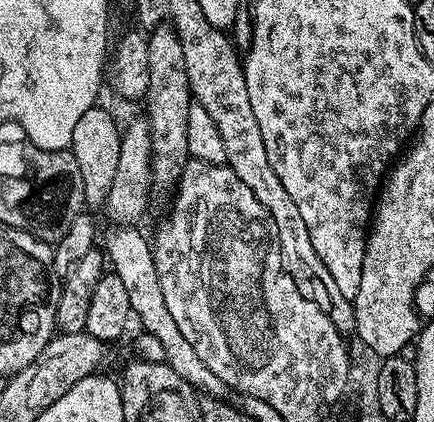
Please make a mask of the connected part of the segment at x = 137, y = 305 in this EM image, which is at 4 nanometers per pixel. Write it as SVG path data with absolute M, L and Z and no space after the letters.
M116 223L112 227L113 229L102 237L106 261L111 272L116 273L118 279L122 279L122 284L130 295L130 307L135 320L138 319L144 324L141 325L143 332L154 335L154 339L162 343L167 365L178 375L182 375L182 379L186 379L186 383L190 383L193 389L209 397L227 398L230 393L228 385L222 383L222 379L218 379L218 375L214 375L214 371L210 371L210 367L206 367L202 359L198 359L198 351L190 347L190 342L182 336L182 331L178 331L178 323L174 323L170 311L166 311L166 299L162 299L162 283L158 281L158 271L152 258L153 246L150 241L148 245L147 239L139 233L141 230L135 225Z

